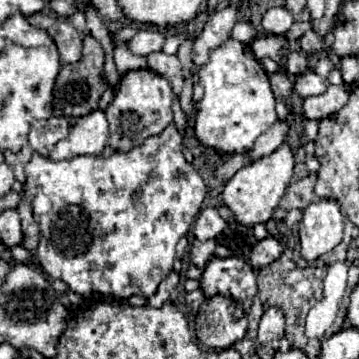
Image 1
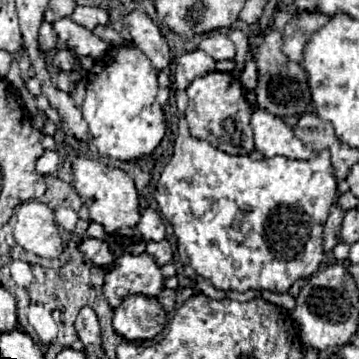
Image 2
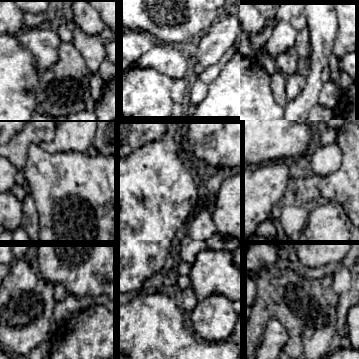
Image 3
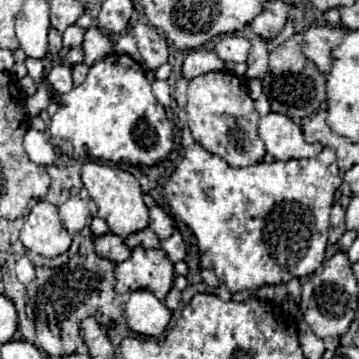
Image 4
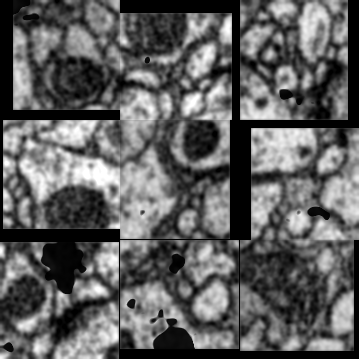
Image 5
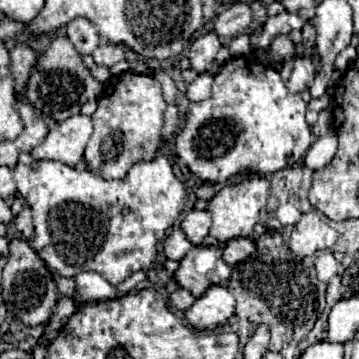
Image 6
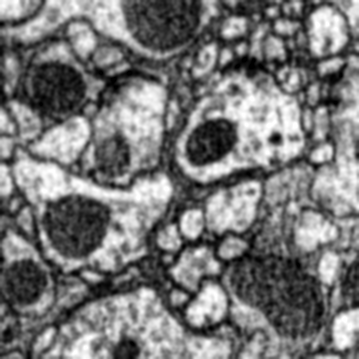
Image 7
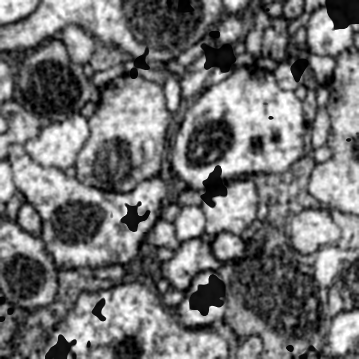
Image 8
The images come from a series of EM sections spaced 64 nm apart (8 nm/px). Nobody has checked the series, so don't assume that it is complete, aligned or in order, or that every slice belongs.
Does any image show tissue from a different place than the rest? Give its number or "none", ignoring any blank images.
none

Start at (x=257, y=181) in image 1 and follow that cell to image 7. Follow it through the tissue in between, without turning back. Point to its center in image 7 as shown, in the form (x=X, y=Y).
(x=233, y=208)

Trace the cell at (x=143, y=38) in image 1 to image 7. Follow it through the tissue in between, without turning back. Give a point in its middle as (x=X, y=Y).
(x=106, y=56)

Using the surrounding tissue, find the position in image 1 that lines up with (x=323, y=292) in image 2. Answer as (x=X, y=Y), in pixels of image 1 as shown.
(x=33, y=292)

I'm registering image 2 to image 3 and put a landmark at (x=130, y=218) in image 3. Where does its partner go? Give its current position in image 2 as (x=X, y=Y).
(x=229, y=220)

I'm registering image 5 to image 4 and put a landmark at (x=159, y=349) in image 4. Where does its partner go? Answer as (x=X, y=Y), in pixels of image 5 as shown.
(x=201, y=341)

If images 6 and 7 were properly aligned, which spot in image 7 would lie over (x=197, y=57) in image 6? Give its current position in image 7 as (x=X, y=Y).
(x=201, y=57)

